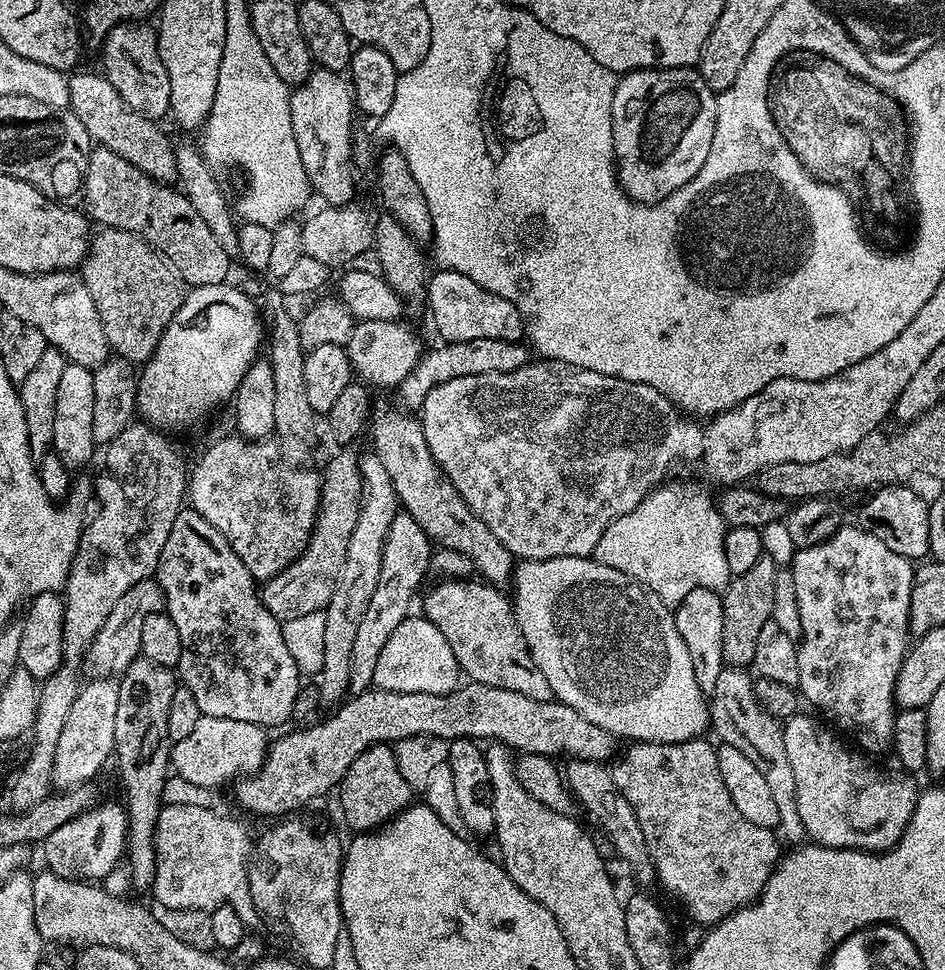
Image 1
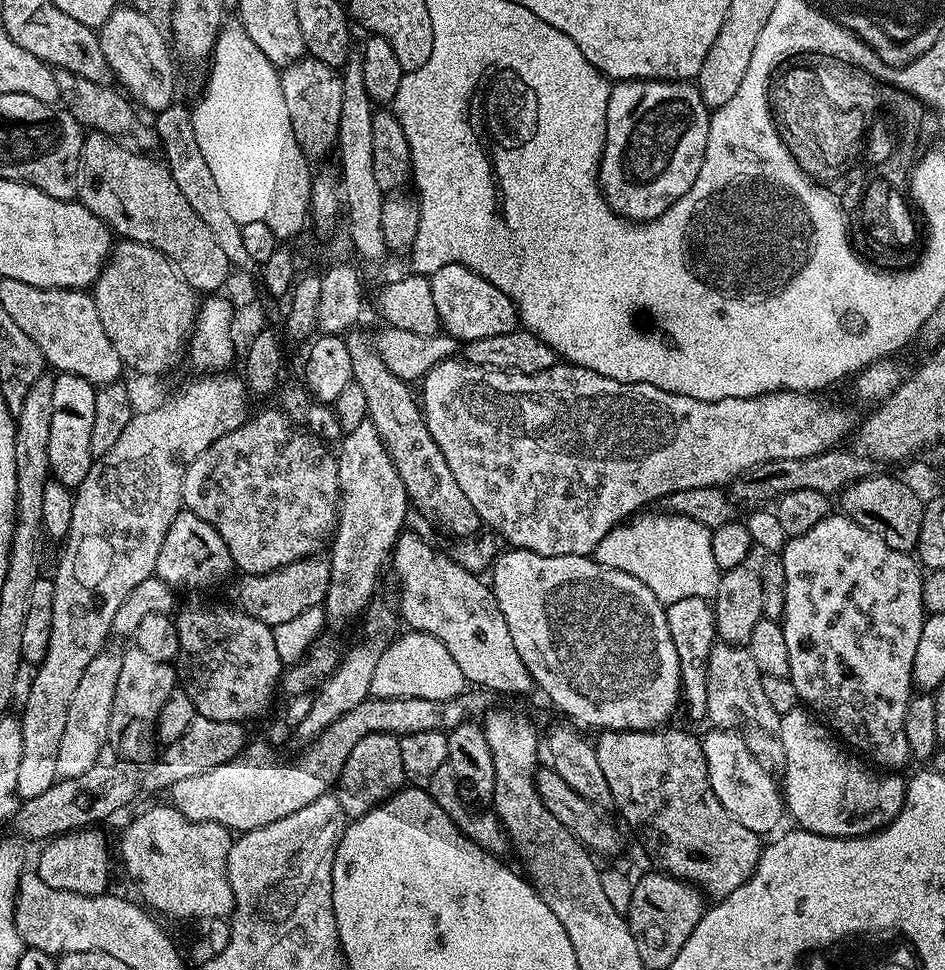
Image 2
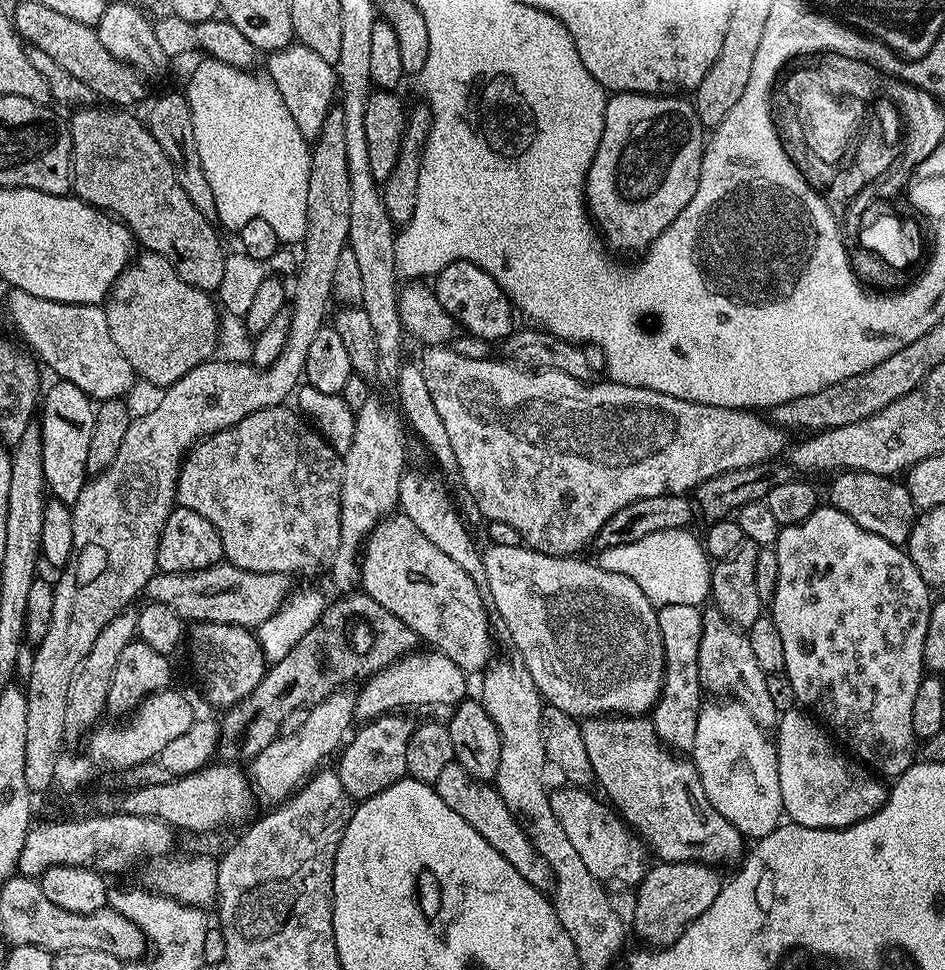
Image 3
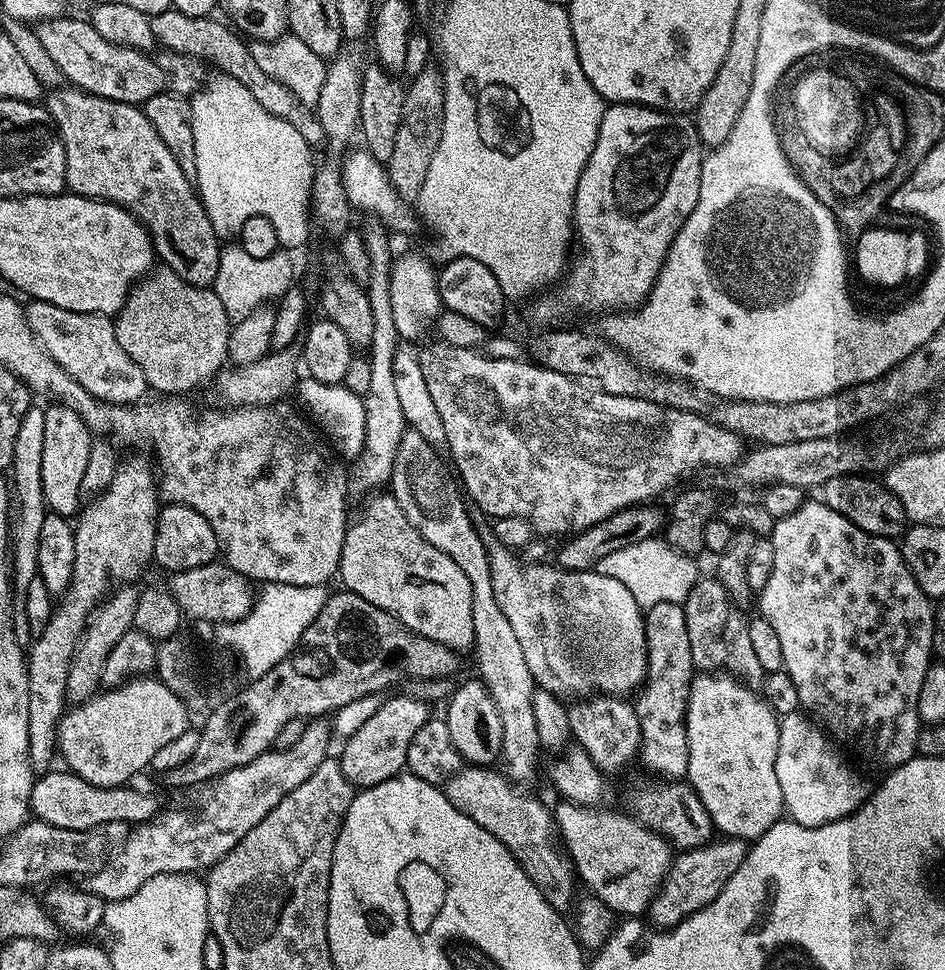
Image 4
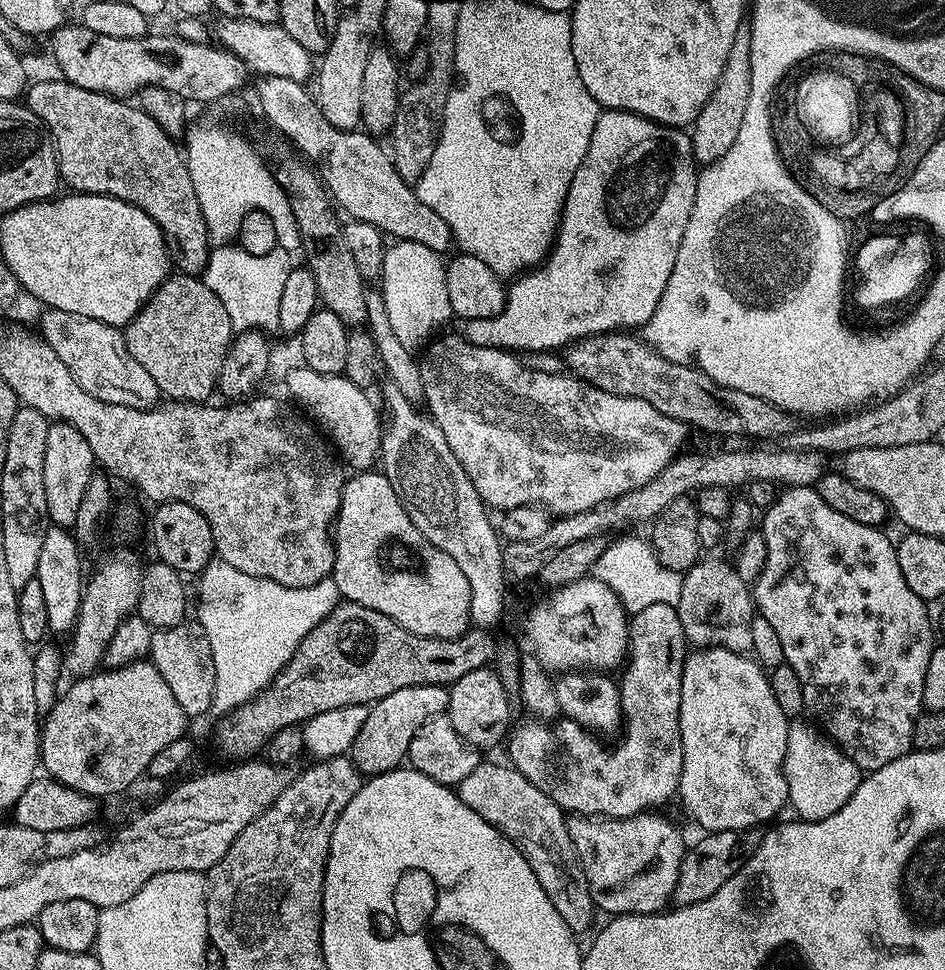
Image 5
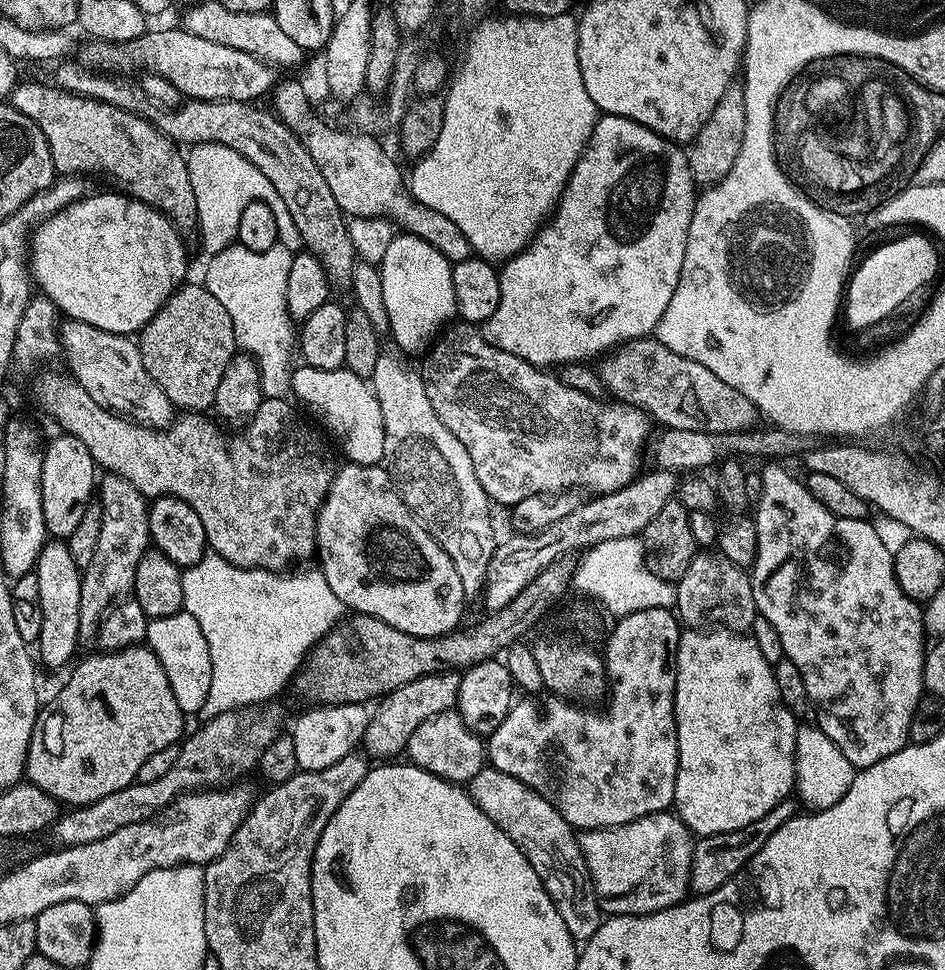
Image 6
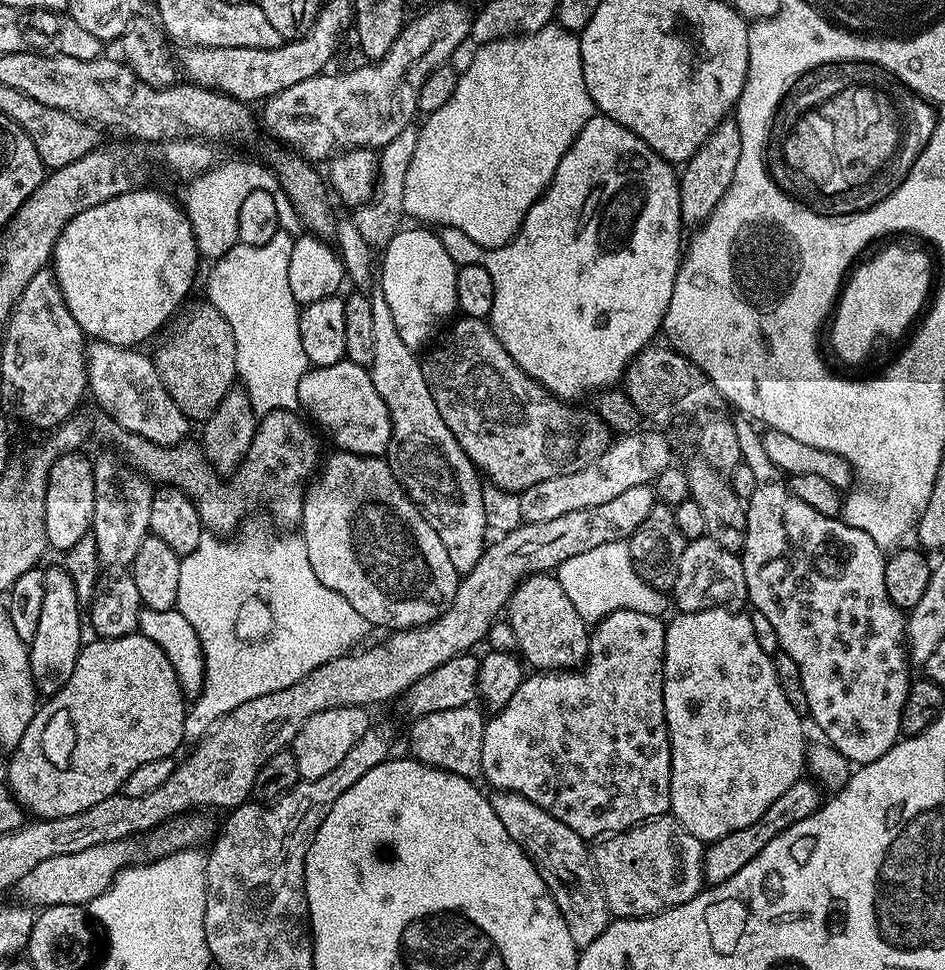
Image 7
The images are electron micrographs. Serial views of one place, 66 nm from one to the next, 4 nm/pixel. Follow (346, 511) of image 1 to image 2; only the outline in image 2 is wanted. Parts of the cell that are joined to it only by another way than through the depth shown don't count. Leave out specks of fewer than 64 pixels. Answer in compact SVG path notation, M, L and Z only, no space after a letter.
M308 556L264 575L245 575L238 586L239 609L248 616L258 618L268 627L275 628L293 621L298 614L310 608L319 607L328 593L330 580L329 559L322 557Z

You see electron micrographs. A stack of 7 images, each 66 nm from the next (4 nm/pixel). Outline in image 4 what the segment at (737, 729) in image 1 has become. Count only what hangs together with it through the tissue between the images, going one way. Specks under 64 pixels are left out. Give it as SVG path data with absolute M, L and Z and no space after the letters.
M715 578L697 579L695 586L683 603L686 614L687 633L690 634L690 654L693 665L700 670L723 670L733 677L739 678L749 686L756 686L763 681L766 673L762 665L758 663L758 657L754 655L754 649L750 642L750 630L748 629L749 617L743 616L741 609L730 598L721 580Z

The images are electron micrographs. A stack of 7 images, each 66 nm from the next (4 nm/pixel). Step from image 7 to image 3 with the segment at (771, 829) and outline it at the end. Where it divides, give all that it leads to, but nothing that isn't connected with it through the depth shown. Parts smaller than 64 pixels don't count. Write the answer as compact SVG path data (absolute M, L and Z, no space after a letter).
M656 862L649 867L642 882L635 885L636 905L632 908L632 920L630 916L631 927L632 924L636 927L637 934L648 943L645 945L649 949L672 947L686 928L714 906L722 883L722 876L716 872L719 871L713 865L694 862Z

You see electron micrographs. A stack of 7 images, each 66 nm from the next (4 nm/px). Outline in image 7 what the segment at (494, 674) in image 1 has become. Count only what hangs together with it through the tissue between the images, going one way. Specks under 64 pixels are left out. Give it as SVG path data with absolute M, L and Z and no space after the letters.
M339 450L333 453L307 485L298 525L299 535L304 537L306 558L310 558L314 574L318 574L318 582L342 594L370 626L381 624L388 628L384 630L403 630L421 628L437 620L452 605L461 578L454 562L450 562L450 554L446 554L446 546L442 546L442 538L434 534L430 522L422 518L415 502L405 494L387 459Z

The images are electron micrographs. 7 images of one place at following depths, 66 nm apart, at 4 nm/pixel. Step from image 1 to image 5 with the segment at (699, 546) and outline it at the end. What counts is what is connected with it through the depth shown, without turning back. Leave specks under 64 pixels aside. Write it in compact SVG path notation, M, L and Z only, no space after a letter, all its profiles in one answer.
M628 536L625 540L612 540L607 550L596 559L596 564L591 568L591 575L605 588L609 588L624 606L624 611L635 614L646 610L646 606L655 604L676 605L678 598L682 594L683 575L669 568L664 568L658 562L656 552L652 549L651 543L647 539L639 540L636 536Z

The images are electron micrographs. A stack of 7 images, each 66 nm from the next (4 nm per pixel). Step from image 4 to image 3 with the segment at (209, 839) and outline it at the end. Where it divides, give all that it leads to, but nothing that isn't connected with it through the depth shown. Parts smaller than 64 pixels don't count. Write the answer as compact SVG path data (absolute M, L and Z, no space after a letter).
M344 688L330 694L322 702L313 704L306 714L306 723L299 730L294 730L294 734L277 736L274 742L270 742L270 746L266 746L266 750L252 757L250 783L255 797L271 805L293 795L323 765L320 763L345 743L354 724L355 712L356 697Z

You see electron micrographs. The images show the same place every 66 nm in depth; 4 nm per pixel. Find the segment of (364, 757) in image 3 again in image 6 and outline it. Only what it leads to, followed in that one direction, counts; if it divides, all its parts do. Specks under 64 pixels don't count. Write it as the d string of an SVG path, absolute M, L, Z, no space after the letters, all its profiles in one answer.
M435 672L422 678L414 678L414 682L406 682L406 686L398 686L379 701L380 709L371 713L366 734L362 741L363 749L371 756L380 758L396 758L407 749L410 734L426 722L426 718L434 718L434 714L450 712L456 708L456 699L460 690L461 673Z

